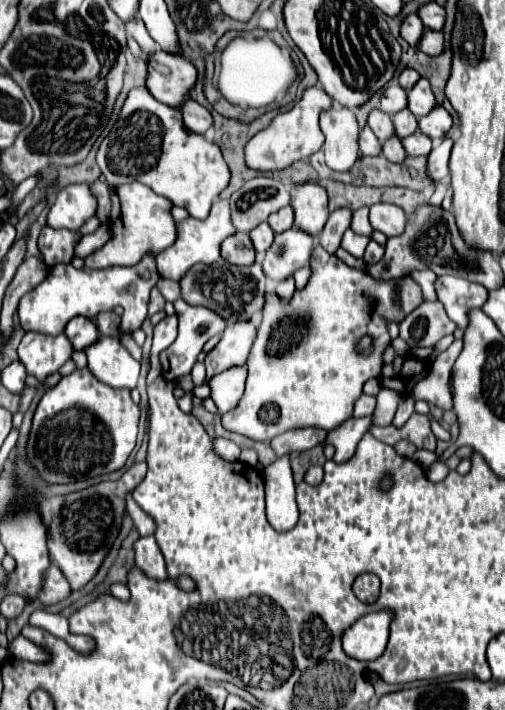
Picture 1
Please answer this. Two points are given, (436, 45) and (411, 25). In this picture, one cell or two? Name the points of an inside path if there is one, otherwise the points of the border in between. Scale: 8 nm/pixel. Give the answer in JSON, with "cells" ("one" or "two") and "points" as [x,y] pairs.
{"cells":"two","points":[[417,47],[418,41],[421,39],[421,36],[423,35],[423,32],[426,29]]}

